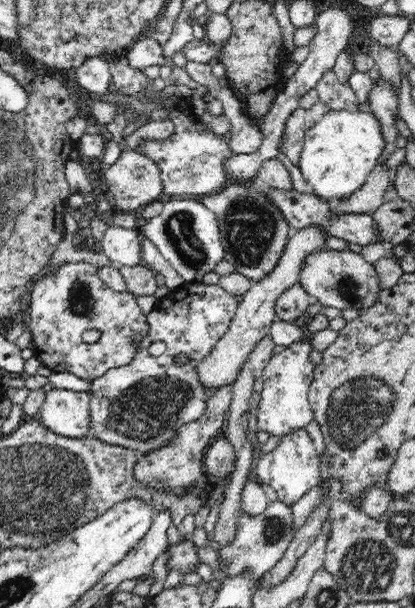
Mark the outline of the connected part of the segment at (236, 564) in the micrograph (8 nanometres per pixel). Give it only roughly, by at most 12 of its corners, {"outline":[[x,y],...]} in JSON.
{"outline":[[276,500],[242,511],[229,546],[216,545],[227,577],[260,578],[295,534],[292,508]]}

